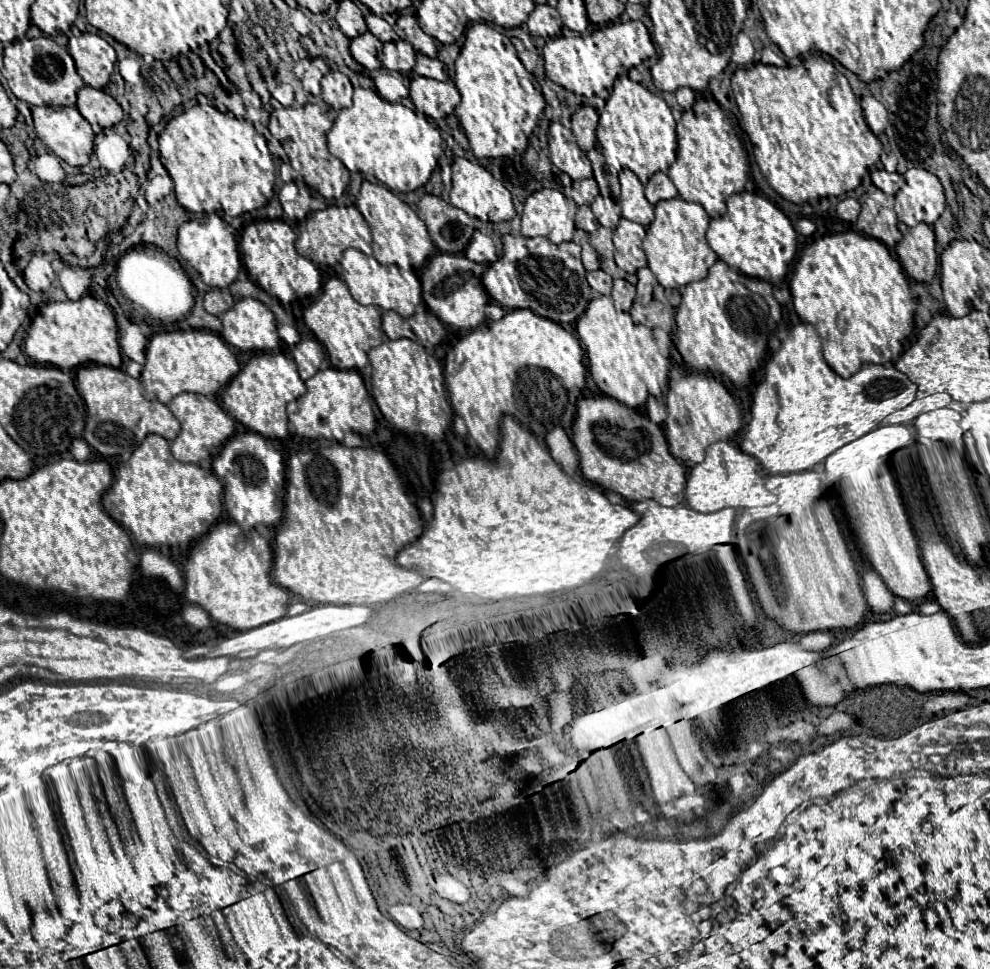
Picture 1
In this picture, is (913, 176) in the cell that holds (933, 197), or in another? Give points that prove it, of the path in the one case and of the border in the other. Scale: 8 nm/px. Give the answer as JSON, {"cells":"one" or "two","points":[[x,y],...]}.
{"cells":"one","points":[[927,181]]}

